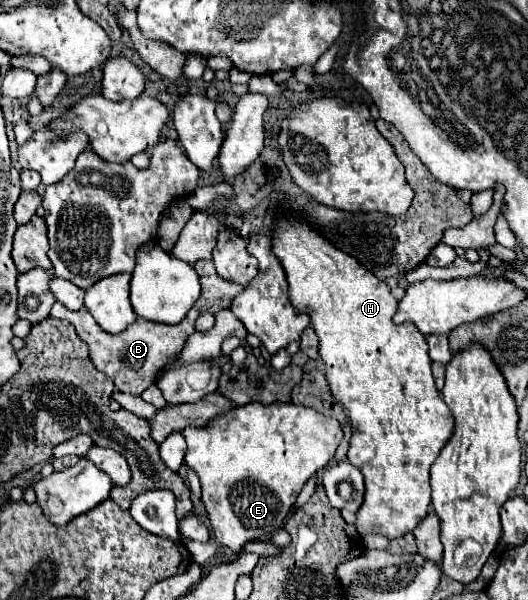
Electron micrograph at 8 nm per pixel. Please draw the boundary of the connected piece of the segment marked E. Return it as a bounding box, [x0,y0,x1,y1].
[182,402,342,564]

